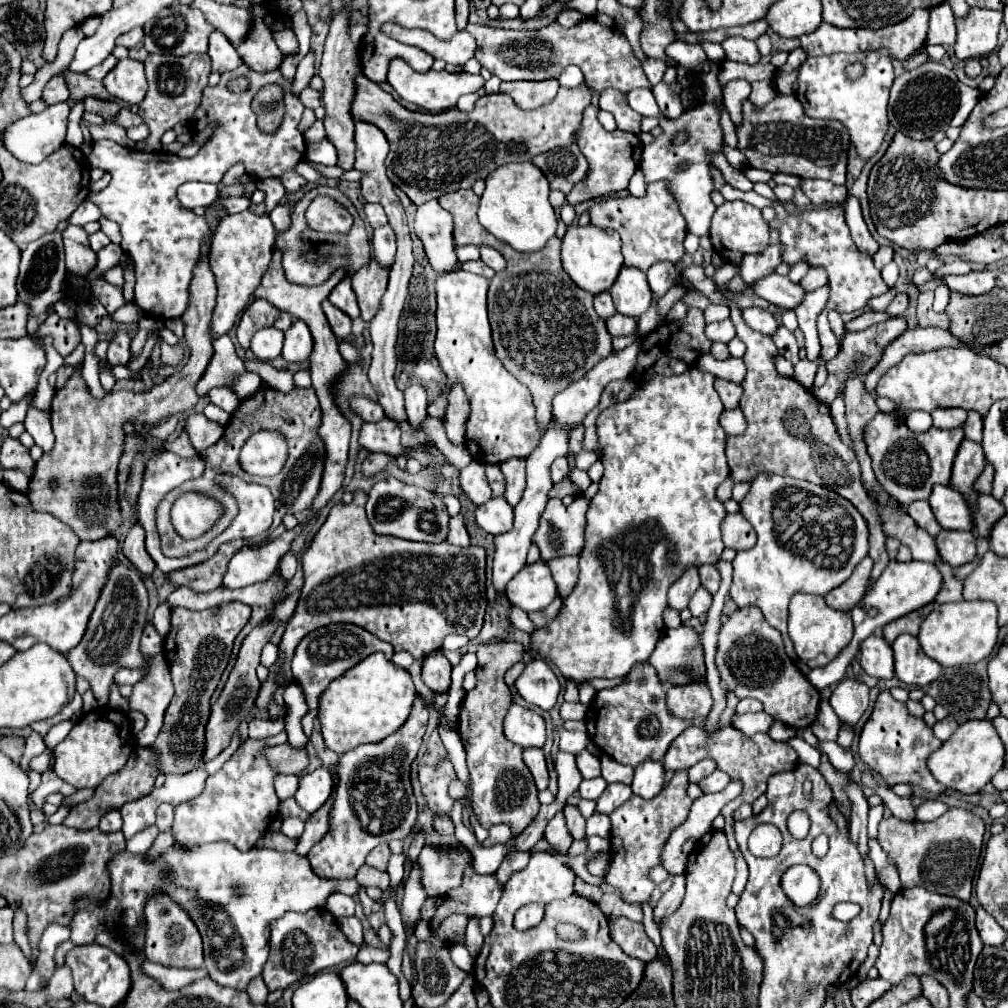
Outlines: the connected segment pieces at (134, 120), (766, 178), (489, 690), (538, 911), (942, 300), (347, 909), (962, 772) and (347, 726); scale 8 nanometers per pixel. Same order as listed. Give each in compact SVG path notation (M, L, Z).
M121 108L121 110L115 114L115 118L113 118L111 122L119 124L119 126L123 126L123 128L131 128L131 126L139 126L139 124L143 124L143 120L141 120L137 114L129 112L127 108Z
M745 168L743 170L743 174L755 184L755 182L765 182L765 184L769 184L771 180L773 180L773 174L771 172L767 172L767 170L757 170L757 168Z
M509 640L479 646L477 686L467 692L459 716L459 736L467 752L467 766L471 774L473 810L481 826L507 822L509 826L515 826L515 834L523 832L533 822L541 806L533 776L521 758L523 748L509 742L503 734L503 718L511 706L511 690L505 684L505 672L513 664L521 662L523 654L523 644Z
M527 904L519 910L519 916L515 916L515 928L517 930L529 930L533 926L537 926L543 918L543 904Z
M939 284L939 286L935 288L933 308L935 308L935 310L945 310L945 306L949 304L949 294L951 294L949 286L947 286L947 284Z
M335 892L329 898L329 908L333 910L333 916L353 916L355 914L353 898L349 898L349 896L341 894L341 892Z
M967 720L955 734L929 758L929 770L937 782L963 794L979 792L1005 762L1005 746L989 720Z
M371 654L353 670L331 682L321 696L319 722L327 748L343 754L359 744L379 742L397 732L405 724L415 696L417 692L407 670L393 666L383 654Z

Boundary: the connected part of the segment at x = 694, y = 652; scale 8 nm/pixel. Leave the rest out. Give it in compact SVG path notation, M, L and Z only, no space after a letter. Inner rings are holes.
M687 624L667 630L647 664L657 670L663 684L669 682L671 686L699 682L707 676L699 634Z

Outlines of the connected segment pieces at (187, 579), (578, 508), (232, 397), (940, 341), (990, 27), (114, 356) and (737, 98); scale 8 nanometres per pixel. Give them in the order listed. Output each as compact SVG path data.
M223 544L215 556L201 562L199 566L189 566L183 570L175 570L167 574L167 580L175 586L187 586L195 594L205 594L221 586L221 580L225 576L227 562L237 552L237 544Z
M577 496L573 504L565 506L561 500L549 500L545 512L541 514L539 528L531 542L539 546L541 560L549 562L561 556L577 556L585 546L585 524L589 500Z
M227 387L212 388L208 392L208 395L213 404L219 406L229 414L234 412L240 402L236 394Z
M915 328L915 330L905 330L905 334L901 334L895 342L891 342L881 358L881 362L875 366L875 370L871 370L864 380L865 389L873 392L879 378L889 370L889 366L895 366L901 362L901 358L905 354L911 352L929 352L935 348L943 348L943 346L953 346L953 348L965 348L963 342L955 342L955 338L951 338L951 334L947 334L947 330L931 330L931 328Z
M971 8L967 18L957 20L957 42L954 53L959 60L989 56L997 48L997 32L1003 12Z
M117 334L109 343L107 360L116 366L127 366L130 360L130 336L128 334Z
M743 78L727 82L725 88L723 88L725 106L727 106L727 110L729 110L731 120L733 120L735 126L739 124L739 118L741 118L741 104L743 104L743 100L749 96L749 92L751 92L751 84L749 84L747 80L743 80Z

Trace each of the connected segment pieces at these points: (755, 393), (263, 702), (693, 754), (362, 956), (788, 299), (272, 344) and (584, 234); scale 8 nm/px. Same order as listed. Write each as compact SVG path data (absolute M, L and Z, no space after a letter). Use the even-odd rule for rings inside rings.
M691 264L683 268L681 278L691 282L697 290L701 290L705 296L713 300L713 304L725 304L731 308L731 320L737 328L737 336L747 344L747 352L743 356L743 362L747 366L747 376L743 380L743 396L739 408L745 414L747 428L741 436L727 436L727 462L731 468L733 482L751 482L755 474L767 472L767 474L783 474L783 476L795 476L801 480L809 480L821 486L827 486L847 498L855 504L857 510L861 510L863 518L869 524L869 556L873 558L873 570L871 580L873 584L885 566L889 564L889 554L885 548L887 534L883 532L883 522L879 518L879 508L873 504L873 498L867 494L861 482L861 470L859 462L855 462L855 452L839 438L837 428L833 424L829 406L819 402L811 390L803 388L793 378L783 378L777 374L773 356L777 354L775 344L769 336L759 334L751 330L741 316L741 310L735 302L729 302L723 298L723 292L703 274L703 266Z
M356 490L353 493L351 504L335 504L325 520L325 524L319 528L319 532L313 536L309 548L301 556L303 564L303 588L301 596L297 600L297 608L289 622L285 624L285 634L281 638L281 660L271 668L267 682L261 686L261 692L257 696L257 706L267 708L267 702L271 700L273 690L277 690L277 684L273 682L273 672L277 666L283 666L283 672L287 678L291 678L289 658L295 652L295 646L301 642L301 638L319 626L337 624L337 622L349 622L357 624L377 638L389 642L395 652L407 650L413 654L413 658L421 658L423 654L435 652L443 646L443 638L447 634L463 634L467 638L475 638L483 626L483 616L487 608L487 596L485 596L485 560L487 552L481 546L453 546L449 542L443 544L425 544L425 542L411 542L395 536L381 536L377 534L365 516L365 502L367 493Z
M689 726L685 728L669 746L669 750L665 752L663 758L663 768L665 770L687 770L691 768L695 762L703 760L703 758L715 758L719 770L723 770L725 774L729 774L731 778L741 778L743 782L743 794L735 800L729 802L721 811L725 818L724 833L726 835L729 847L732 852L738 850L738 844L735 839L733 823L735 821L733 812L743 804L743 802L755 802L761 794L765 794L767 790L767 780L769 776L777 774L777 772L785 772L785 770L793 770L799 764L799 756L797 752L787 744L787 742L775 742L769 738L769 734L755 734L755 736L745 736L739 734L739 730L735 730L733 726L725 728L725 730L717 730L715 736L707 736L707 732L703 728L697 726Z
M367 946L367 948L361 948L361 952L357 954L357 962L361 964L369 964L369 962L387 962L391 956L391 952L387 948L373 948L373 946Z
M771 274L765 276L761 280L757 280L753 284L755 294L759 294L761 298L769 300L771 304L779 306L779 308L797 308L801 304L801 300L805 298L805 290L791 282L789 278L783 278L779 274Z
M273 326L269 330L259 330L259 334L255 334L251 340L251 352L261 362L271 362L279 358L281 348L283 348L283 332Z
M569 226L567 234L563 238L563 246L561 246L561 260L563 260L563 268L565 272L571 276L571 280L591 292L591 294L599 294L605 292L613 286L613 282L617 280L621 268L623 268L623 254L621 254L621 242L619 242L619 234L615 234L613 230L603 230L597 226Z

